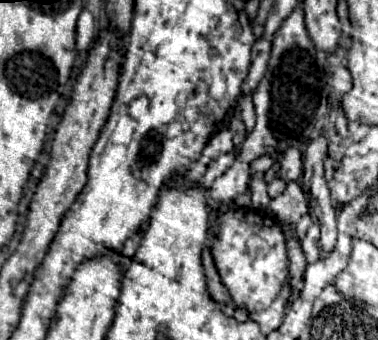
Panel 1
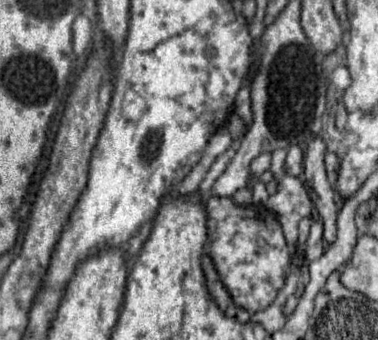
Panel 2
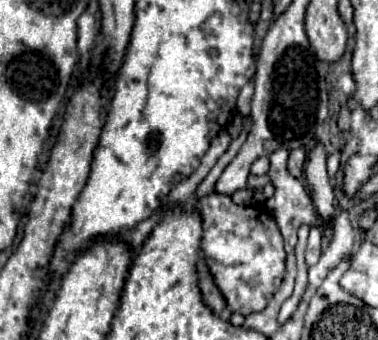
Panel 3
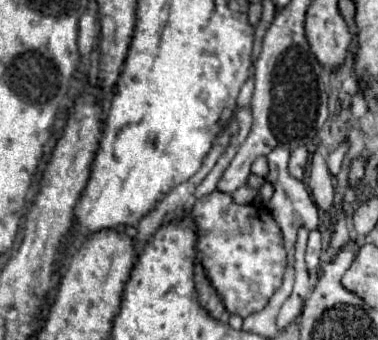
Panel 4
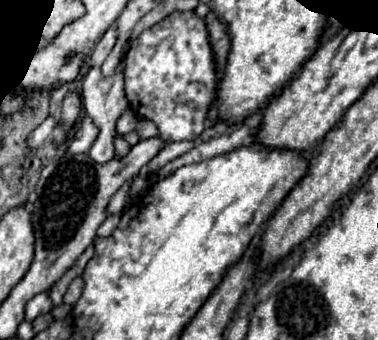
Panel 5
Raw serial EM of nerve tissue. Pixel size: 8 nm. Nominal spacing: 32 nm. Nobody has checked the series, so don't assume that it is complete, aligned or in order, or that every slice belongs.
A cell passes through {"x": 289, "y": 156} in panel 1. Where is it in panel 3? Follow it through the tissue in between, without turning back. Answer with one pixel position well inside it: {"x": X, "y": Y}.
{"x": 296, "y": 163}

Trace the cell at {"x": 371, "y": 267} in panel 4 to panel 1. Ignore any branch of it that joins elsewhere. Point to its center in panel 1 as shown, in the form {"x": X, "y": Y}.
{"x": 363, "y": 279}

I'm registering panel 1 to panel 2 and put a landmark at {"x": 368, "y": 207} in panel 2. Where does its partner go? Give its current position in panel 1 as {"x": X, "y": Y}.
{"x": 367, "y": 212}

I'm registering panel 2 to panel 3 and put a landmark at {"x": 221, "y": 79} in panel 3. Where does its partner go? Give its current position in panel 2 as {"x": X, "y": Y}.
{"x": 219, "y": 78}

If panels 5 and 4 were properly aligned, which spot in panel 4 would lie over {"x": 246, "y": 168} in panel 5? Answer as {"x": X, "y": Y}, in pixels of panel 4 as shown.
{"x": 137, "y": 192}

